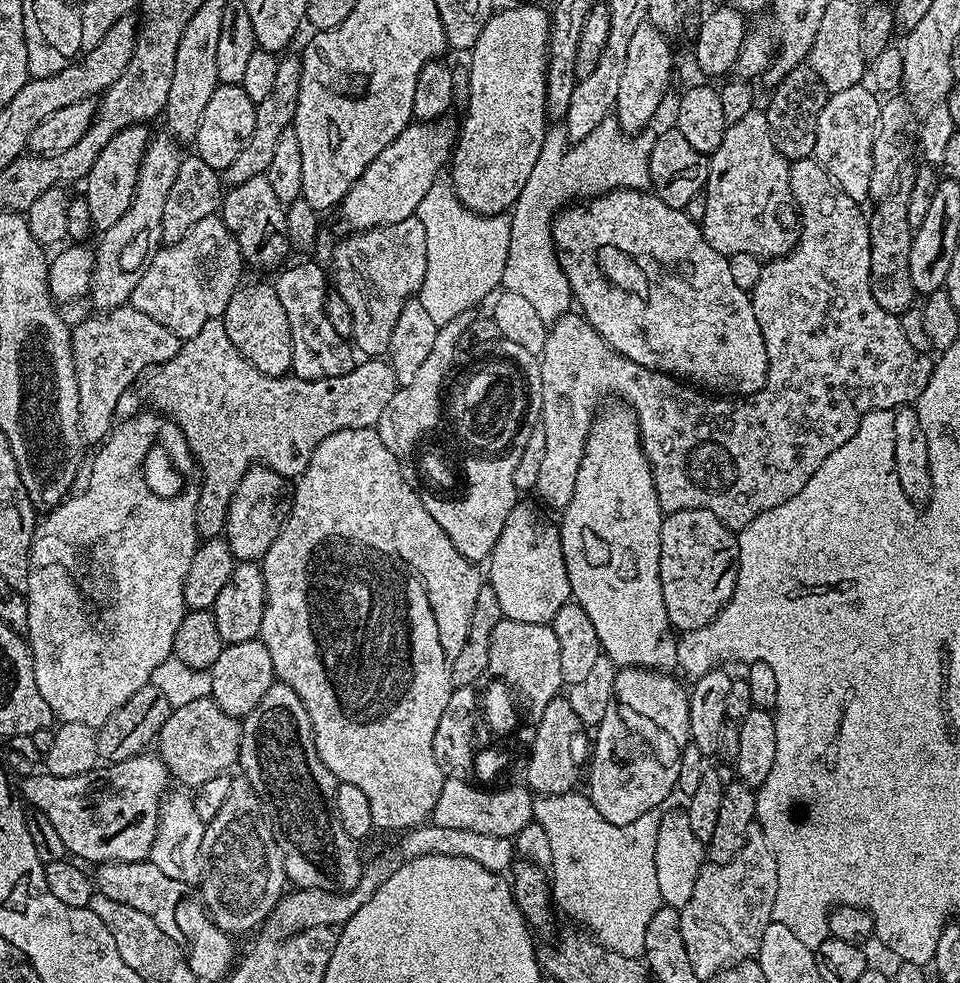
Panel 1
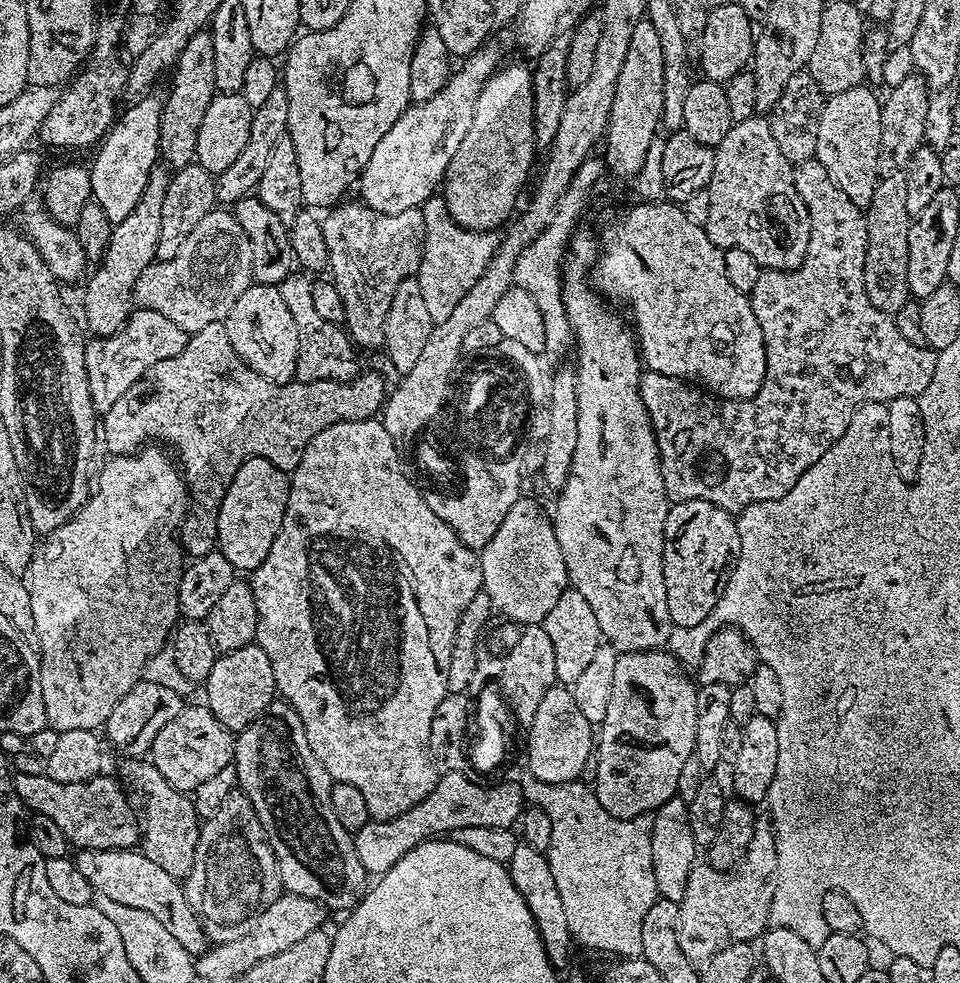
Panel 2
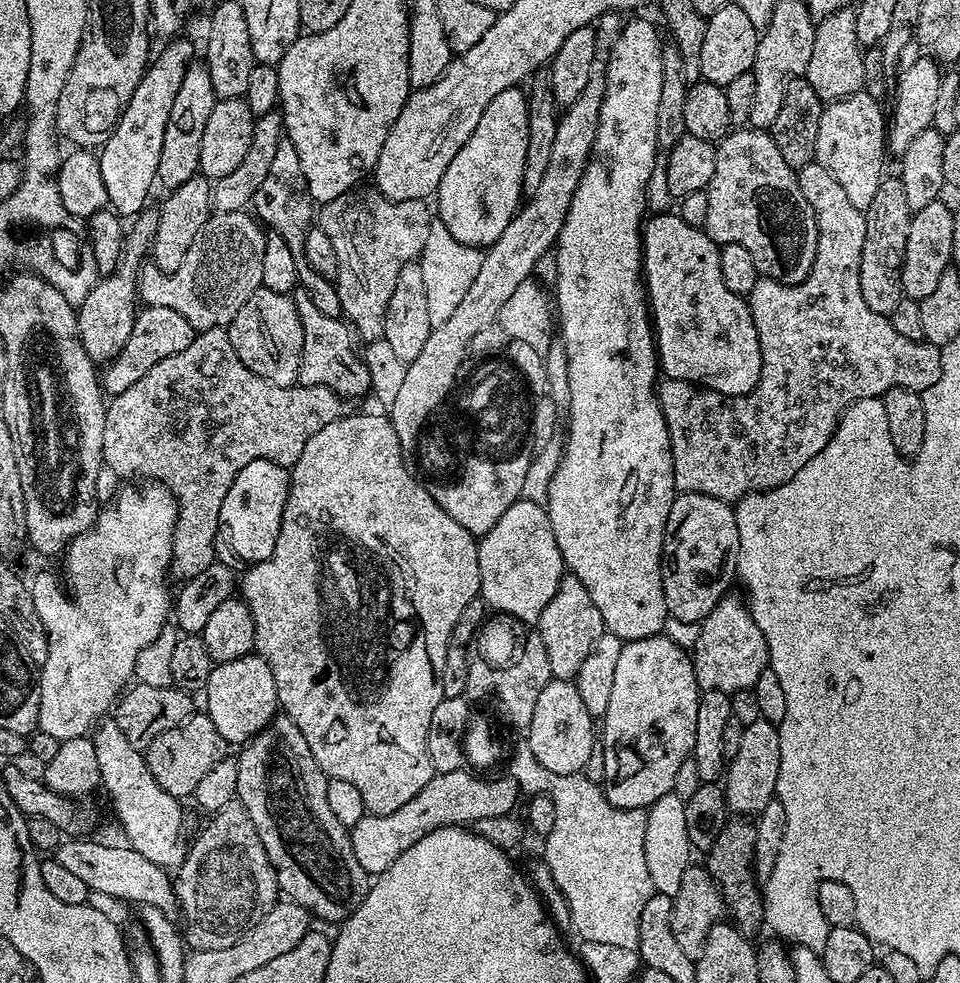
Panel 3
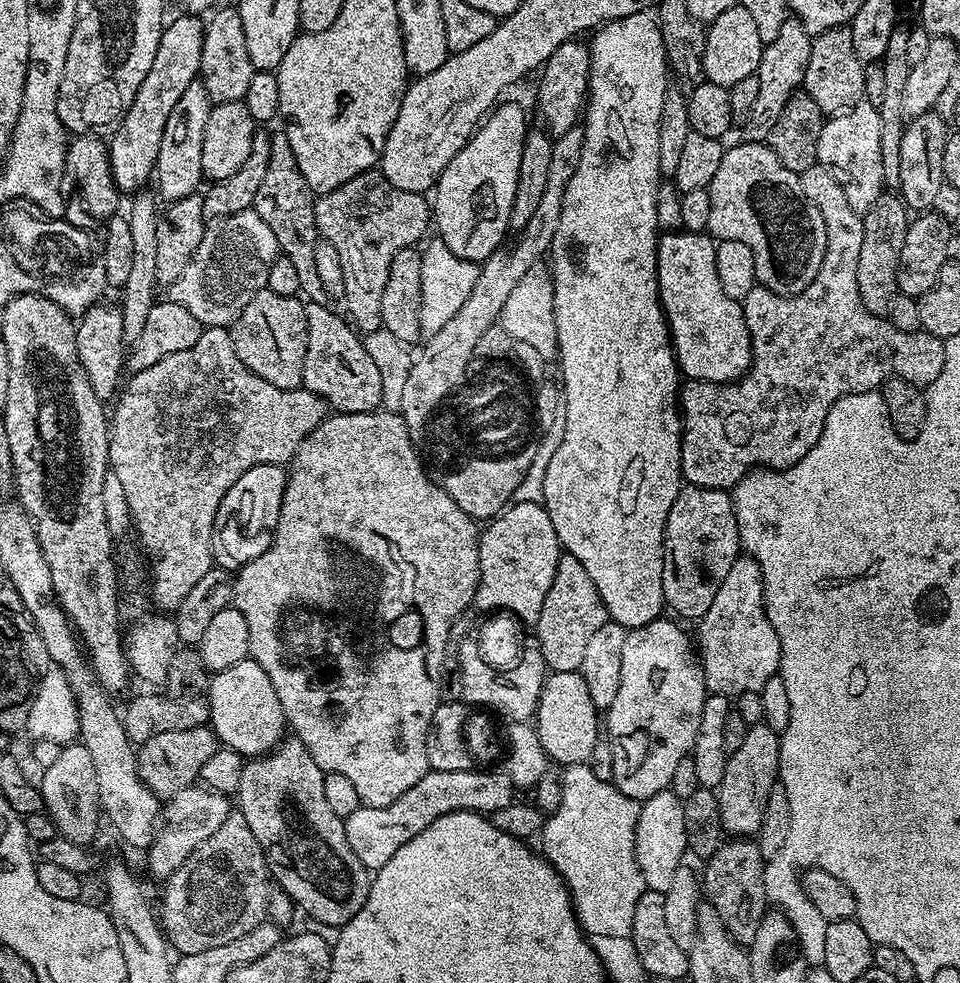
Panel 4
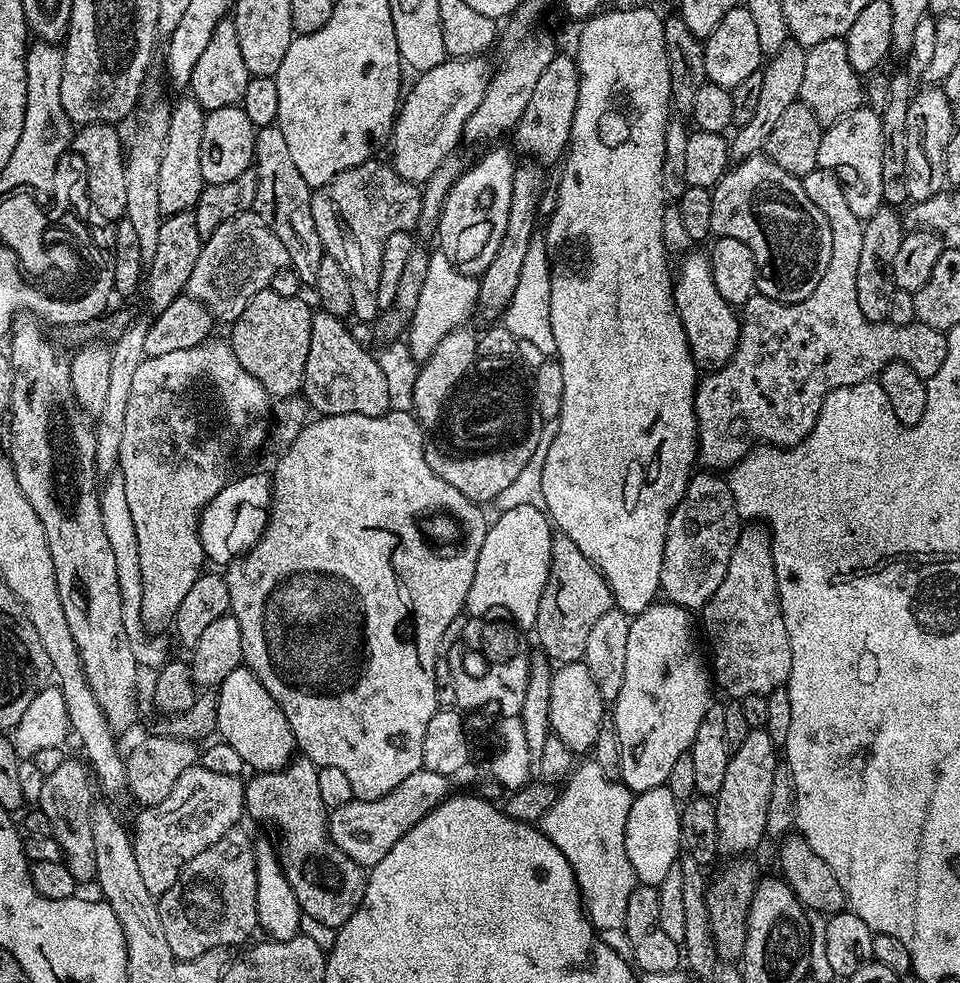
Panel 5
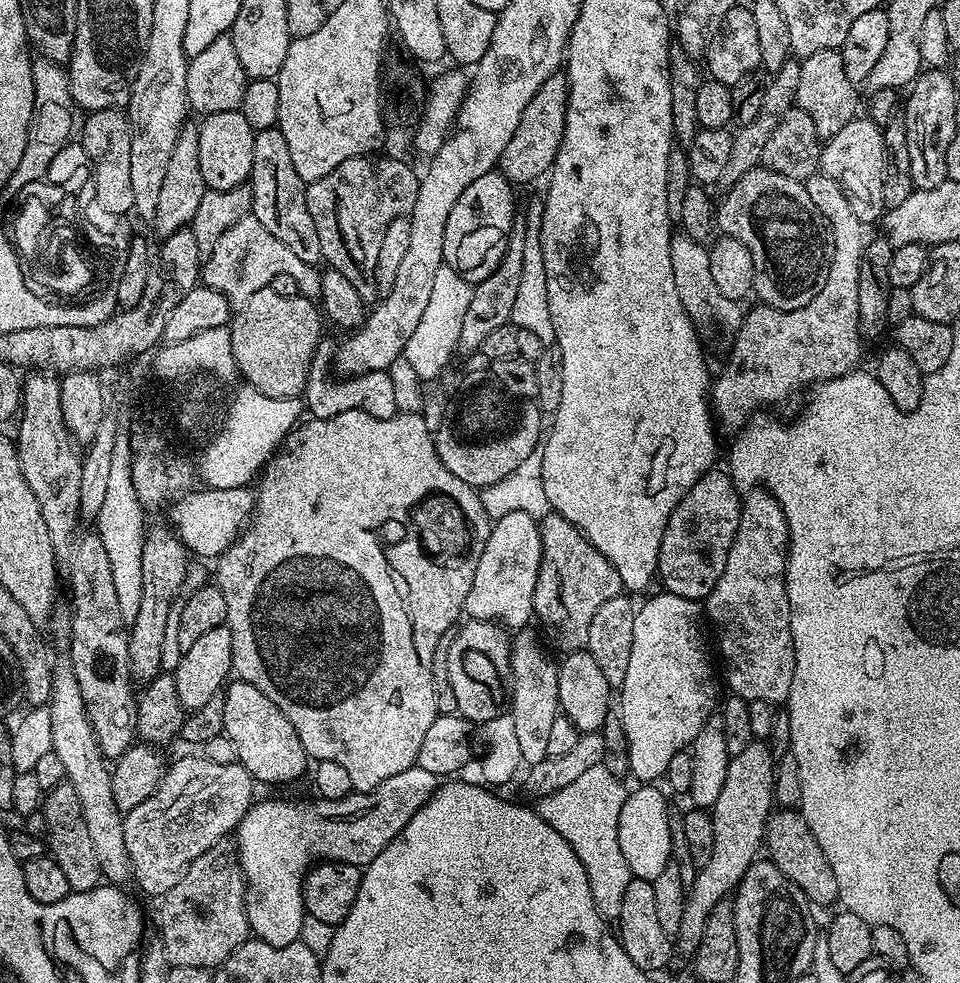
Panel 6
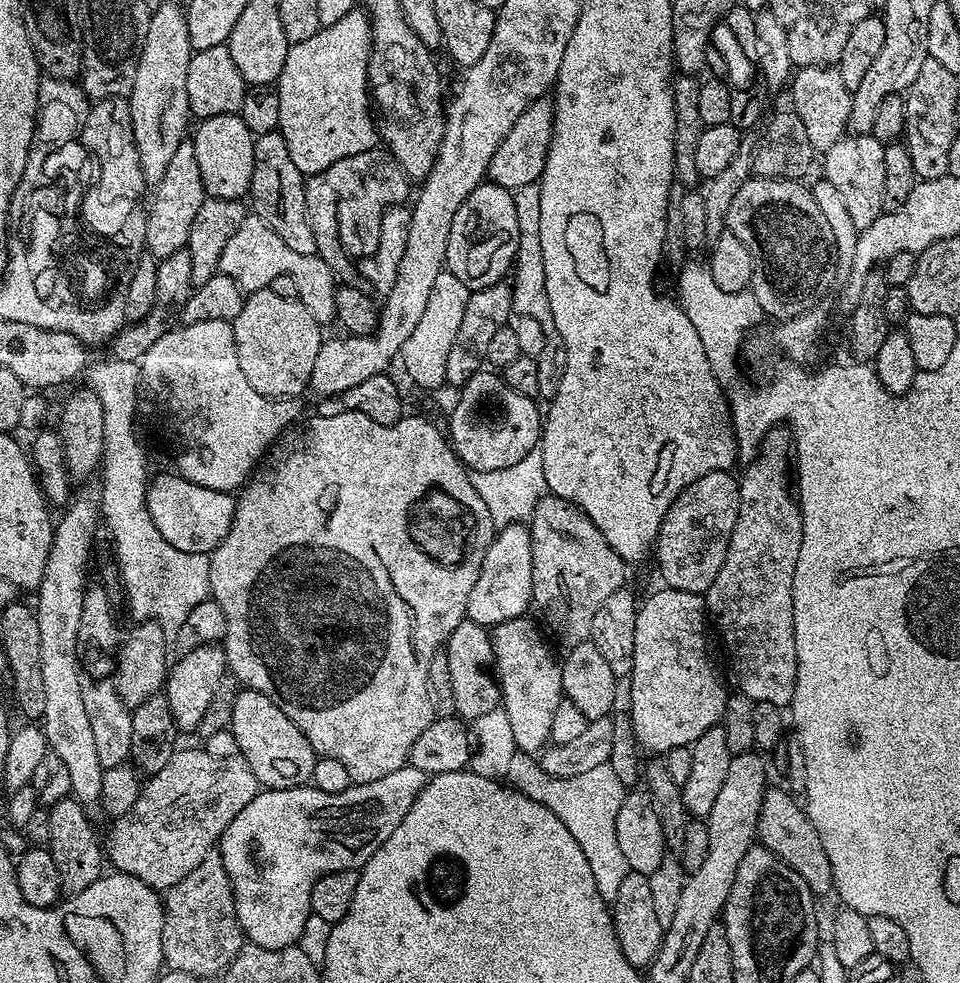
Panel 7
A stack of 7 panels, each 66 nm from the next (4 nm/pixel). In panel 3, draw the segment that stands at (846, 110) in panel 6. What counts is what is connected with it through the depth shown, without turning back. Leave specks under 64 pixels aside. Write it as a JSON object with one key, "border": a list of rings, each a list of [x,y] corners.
{"border":[[[851,7],[838,10],[829,16],[819,17],[814,38],[814,54],[810,54],[810,66],[806,66],[804,76],[823,102],[841,100],[853,96],[864,87],[862,62],[864,52],[858,42],[856,14]]]}

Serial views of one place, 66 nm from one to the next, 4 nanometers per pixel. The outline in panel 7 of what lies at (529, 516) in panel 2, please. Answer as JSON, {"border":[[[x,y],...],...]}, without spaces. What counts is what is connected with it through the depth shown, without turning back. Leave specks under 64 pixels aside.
{"border":[[[523,523],[510,524],[497,531],[486,550],[486,558],[482,558],[482,570],[478,570],[478,582],[474,582],[474,590],[470,590],[467,619],[485,626],[495,626],[508,619],[523,617],[531,604],[532,543],[530,542],[530,531]]]}

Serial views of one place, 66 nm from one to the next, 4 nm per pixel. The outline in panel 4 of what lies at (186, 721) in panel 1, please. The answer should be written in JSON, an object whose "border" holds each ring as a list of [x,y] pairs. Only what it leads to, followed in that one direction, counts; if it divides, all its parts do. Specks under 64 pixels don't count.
{"border":[[[208,726],[194,730],[166,730],[166,734],[154,734],[154,738],[139,745],[136,754],[138,774],[154,795],[170,798],[199,781],[202,765],[210,759],[210,754],[216,752],[217,747],[216,733]]]}

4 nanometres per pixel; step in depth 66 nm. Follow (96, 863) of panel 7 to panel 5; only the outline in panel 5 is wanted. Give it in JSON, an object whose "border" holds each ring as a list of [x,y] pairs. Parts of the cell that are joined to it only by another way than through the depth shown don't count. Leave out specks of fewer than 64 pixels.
{"border":[[[66,758],[62,762],[62,766],[58,766],[53,773],[44,777],[42,794],[38,801],[38,807],[42,810],[42,814],[46,814],[46,818],[50,822],[50,835],[56,839],[58,846],[62,850],[64,865],[68,867],[70,874],[74,874],[74,878],[78,882],[84,882],[84,880],[92,882],[96,878],[96,867],[94,866],[94,830],[92,829],[92,809],[94,807],[92,788],[94,792],[94,784],[90,779],[88,764],[80,758],[78,760]]]}

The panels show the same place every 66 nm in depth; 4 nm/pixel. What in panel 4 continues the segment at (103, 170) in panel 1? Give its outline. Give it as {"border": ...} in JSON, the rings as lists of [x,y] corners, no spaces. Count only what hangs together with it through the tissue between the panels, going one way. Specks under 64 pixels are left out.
{"border":[[[196,14],[183,15],[165,27],[150,71],[146,73],[146,78],[142,78],[142,86],[138,86],[138,94],[134,94],[130,110],[124,119],[115,125],[113,132],[116,133],[112,140],[107,141],[110,170],[121,193],[135,194],[147,185],[144,184],[147,180],[149,183],[153,179],[166,118],[170,110],[174,110],[178,98],[182,98],[186,86],[190,86],[190,82],[197,80],[200,75],[205,21]]]}

